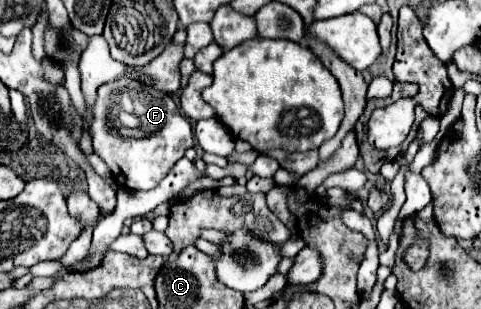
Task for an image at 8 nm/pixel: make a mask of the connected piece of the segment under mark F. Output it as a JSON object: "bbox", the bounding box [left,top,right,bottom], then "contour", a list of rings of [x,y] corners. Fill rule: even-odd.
{"bbox":[89,78,193,190],"contour":[[[117,78],[105,82],[97,88],[97,100],[91,110],[93,122],[89,132],[95,154],[99,154],[115,178],[121,176],[131,190],[155,188],[175,162],[183,158],[183,152],[193,146],[191,124],[179,112],[173,98],[139,80]]]}

